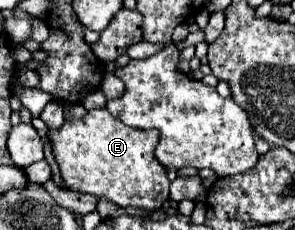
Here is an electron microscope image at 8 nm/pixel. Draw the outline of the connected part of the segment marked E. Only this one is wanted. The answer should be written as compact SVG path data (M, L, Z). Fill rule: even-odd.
M96 108L86 110L84 118L64 116L64 124L58 130L48 130L46 138L68 188L94 196L106 196L118 206L146 210L158 210L162 208L162 202L168 200L170 180L164 166L154 156L158 130L130 128L114 118L106 108Z

